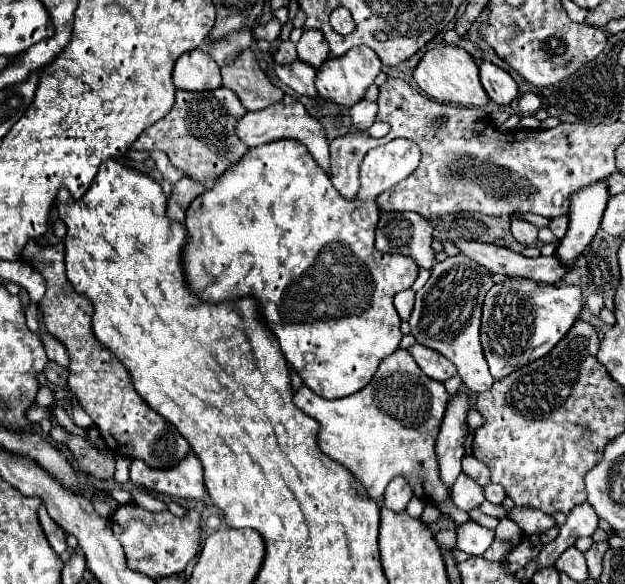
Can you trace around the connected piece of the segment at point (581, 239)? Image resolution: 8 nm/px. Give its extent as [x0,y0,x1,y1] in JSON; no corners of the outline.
[556,182,608,266]

